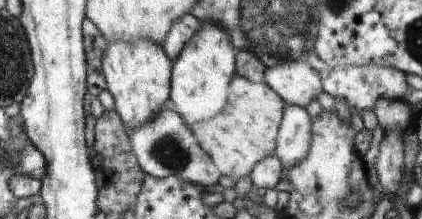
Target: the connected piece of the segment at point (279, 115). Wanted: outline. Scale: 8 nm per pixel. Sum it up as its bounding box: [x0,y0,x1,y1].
[190,72,286,181]

